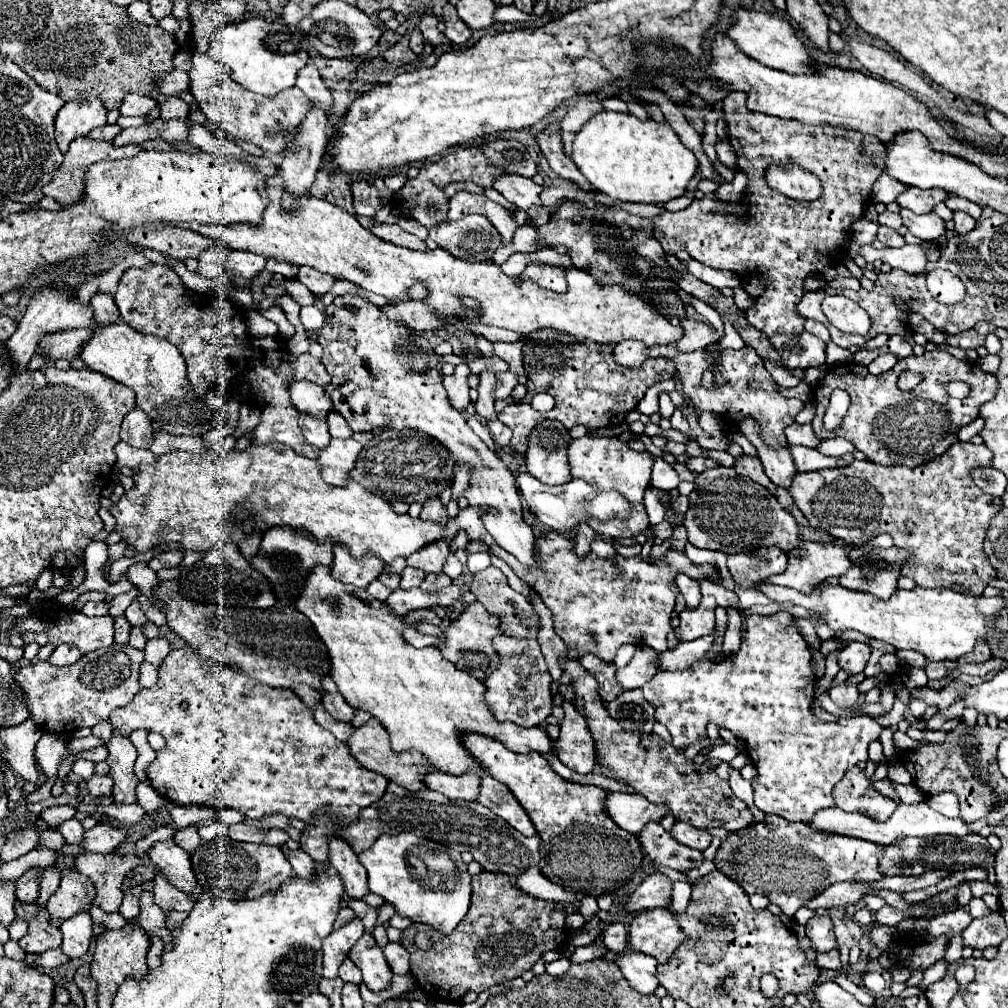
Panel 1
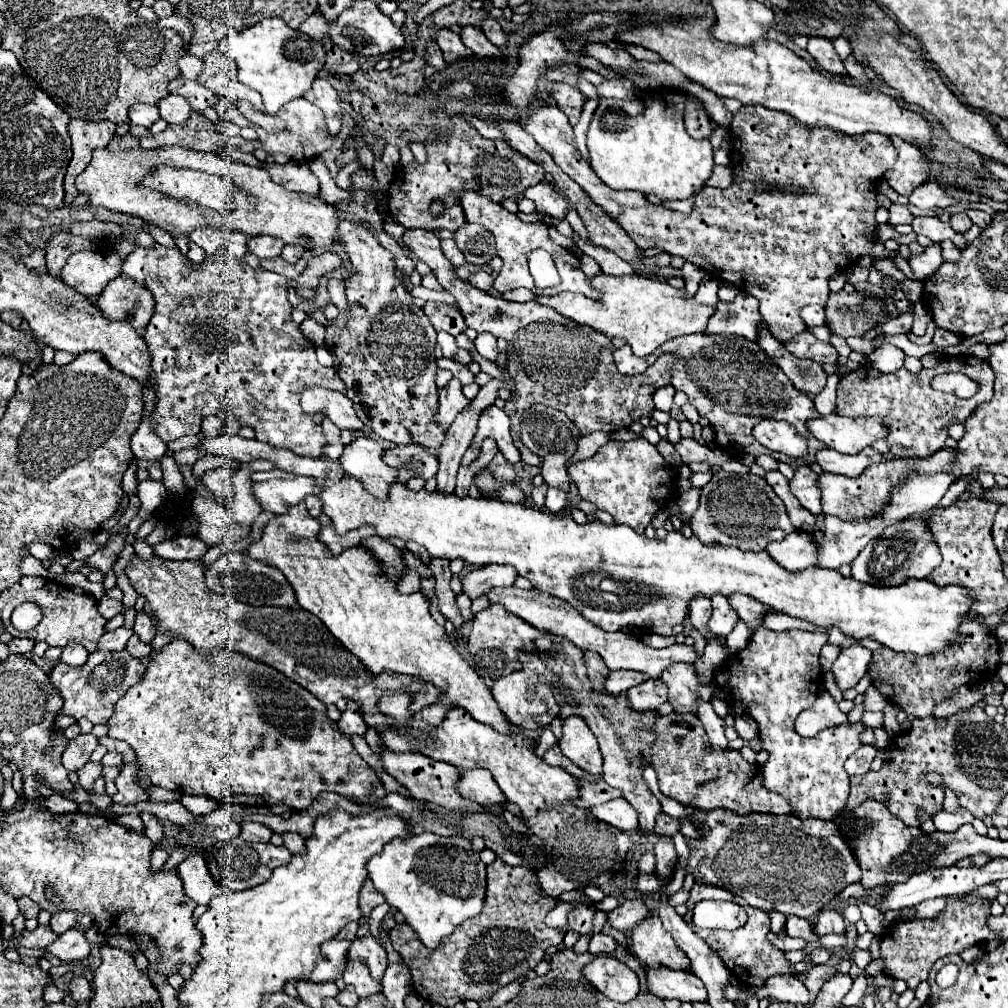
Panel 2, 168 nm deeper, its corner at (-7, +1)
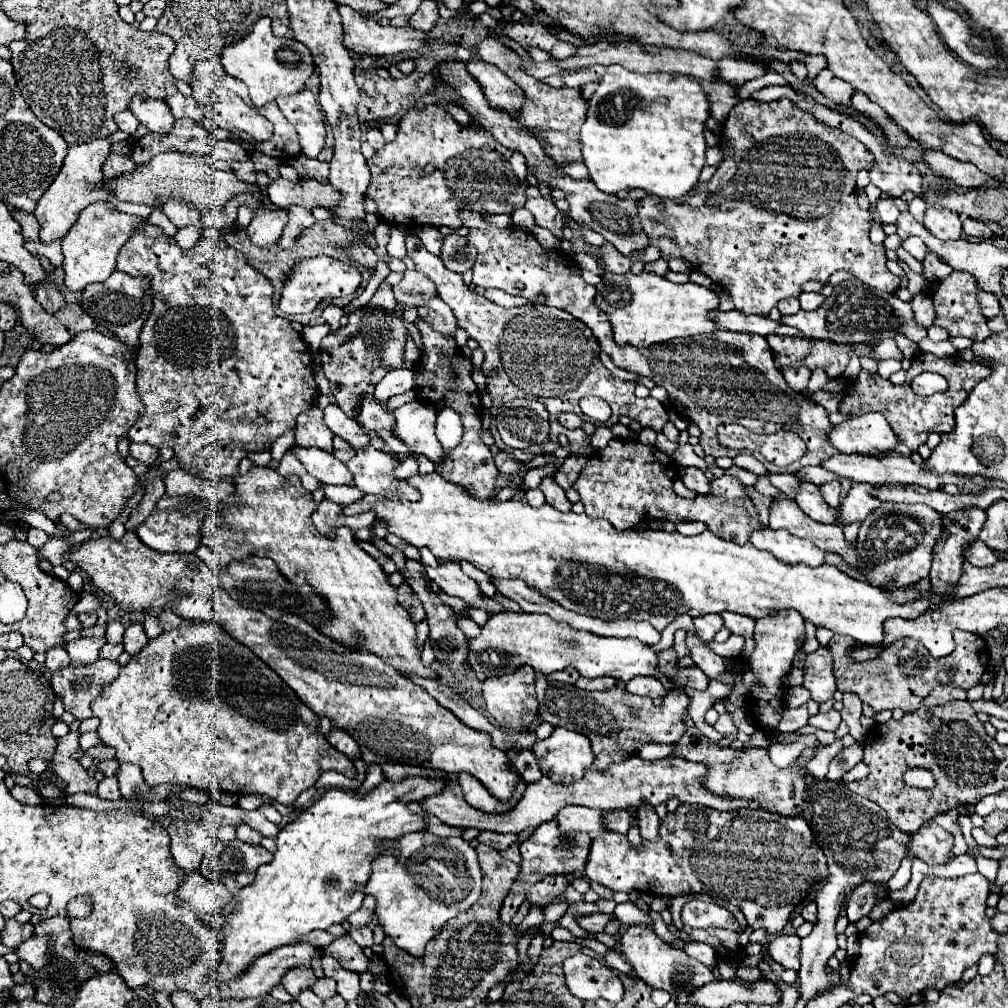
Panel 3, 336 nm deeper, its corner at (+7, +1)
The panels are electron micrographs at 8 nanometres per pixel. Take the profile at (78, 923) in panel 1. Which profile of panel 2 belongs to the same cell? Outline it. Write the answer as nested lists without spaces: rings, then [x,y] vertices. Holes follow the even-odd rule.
[[[70,928],[56,942],[52,942],[52,946],[48,946],[46,952],[60,958],[62,962],[72,962],[86,958],[90,952],[90,944],[80,928]]]

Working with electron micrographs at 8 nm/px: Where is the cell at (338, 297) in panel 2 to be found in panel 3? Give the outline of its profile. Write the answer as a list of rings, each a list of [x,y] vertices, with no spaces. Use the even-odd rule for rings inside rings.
[[[326,304],[322,316],[332,326],[332,330],[338,330],[340,328],[340,318],[344,316],[344,308],[342,306],[336,306],[336,304]]]

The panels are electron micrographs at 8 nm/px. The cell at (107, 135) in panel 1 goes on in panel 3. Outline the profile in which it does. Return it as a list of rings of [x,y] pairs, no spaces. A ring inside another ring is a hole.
[[[112,152],[112,154],[106,158],[104,166],[102,166],[102,174],[104,174],[106,178],[114,178],[114,174],[124,174],[126,170],[132,170],[134,166],[136,166],[136,164],[132,162],[130,156]]]

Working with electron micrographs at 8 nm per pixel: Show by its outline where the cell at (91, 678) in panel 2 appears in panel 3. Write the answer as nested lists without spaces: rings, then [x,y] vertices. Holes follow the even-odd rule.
[[[98,658],[92,664],[70,664],[62,670],[52,672],[52,690],[62,698],[66,710],[76,718],[84,720],[92,716],[90,704],[96,696],[110,686],[120,672],[120,664],[114,660]]]

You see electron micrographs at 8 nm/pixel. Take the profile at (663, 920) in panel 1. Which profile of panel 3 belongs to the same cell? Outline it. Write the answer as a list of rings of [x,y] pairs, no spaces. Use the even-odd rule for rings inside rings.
[[[644,924],[628,926],[624,930],[624,934],[620,936],[620,952],[632,964],[638,978],[642,978],[652,988],[662,988],[662,990],[670,992],[678,1004],[688,1004],[690,1006],[686,994],[690,994],[690,990],[694,990],[702,984],[708,984],[708,982],[716,980],[708,966],[690,958],[686,952],[670,946],[668,942],[660,940],[656,936],[656,932],[650,926],[644,926]]]

